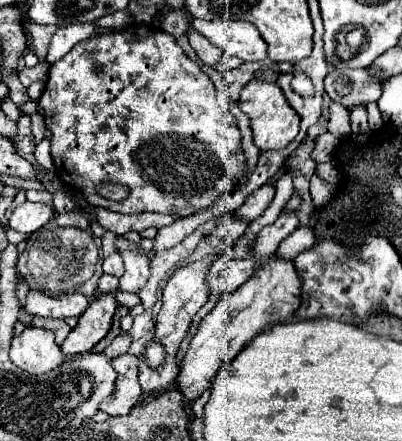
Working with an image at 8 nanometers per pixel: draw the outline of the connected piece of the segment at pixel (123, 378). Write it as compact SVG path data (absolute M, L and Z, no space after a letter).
M122 354L112 362L118 372L118 380L114 392L100 402L100 410L104 410L108 416L122 416L136 406L142 394L138 384L138 358L130 354Z

